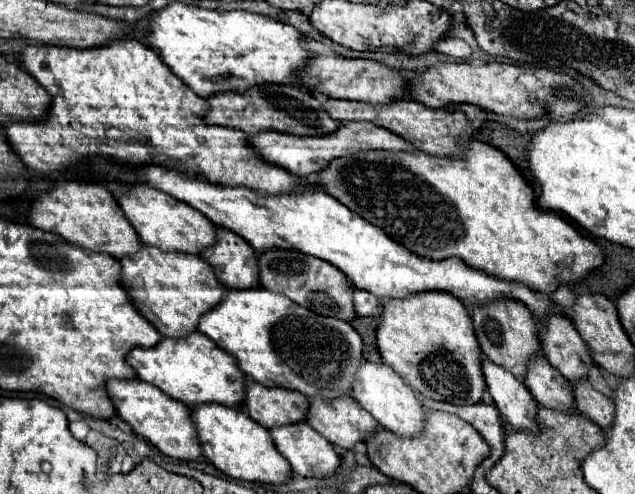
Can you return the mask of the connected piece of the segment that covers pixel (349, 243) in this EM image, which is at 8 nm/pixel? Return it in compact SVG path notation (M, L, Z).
M97 159L95 167L101 169L105 175L147 183L173 195L175 199L201 211L217 227L235 231L259 253L267 249L293 249L293 251L301 251L301 253L319 257L323 261L329 261L337 269L341 269L355 287L363 287L363 291L371 291L381 301L405 299L411 293L447 291L459 301L469 303L469 305L485 305L497 299L515 299L527 305L527 309L533 311L535 319L541 325L545 325L551 315L561 313L559 307L549 297L541 297L537 291L533 291L525 283L495 279L483 271L467 267L461 259L433 261L433 259L423 259L407 251L405 247L399 247L399 243L395 243L383 229L375 227L373 223L367 223L363 217L355 215L353 211L343 207L343 203L339 203L335 197L327 195L321 189L317 191L305 189L303 193L297 193L297 195L261 197L247 187L213 185L201 177L181 175L179 171L165 169L159 165L147 165L147 167L139 167L131 171L131 169L107 163L103 159Z

